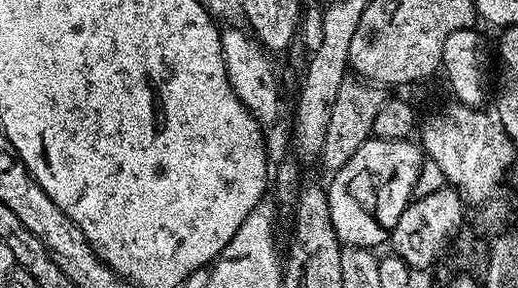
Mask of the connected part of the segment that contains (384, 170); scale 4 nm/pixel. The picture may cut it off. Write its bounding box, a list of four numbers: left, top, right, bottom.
[325,137,424,249]

